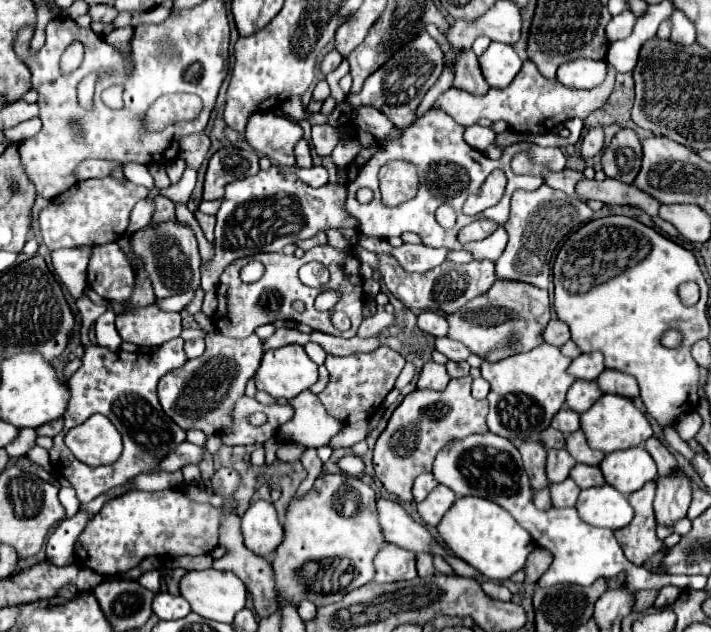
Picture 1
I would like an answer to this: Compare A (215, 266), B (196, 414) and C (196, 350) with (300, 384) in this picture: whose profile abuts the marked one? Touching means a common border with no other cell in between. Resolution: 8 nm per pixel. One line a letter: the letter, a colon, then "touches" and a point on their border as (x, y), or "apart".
A: apart
B: touches (260, 363)
C: apart

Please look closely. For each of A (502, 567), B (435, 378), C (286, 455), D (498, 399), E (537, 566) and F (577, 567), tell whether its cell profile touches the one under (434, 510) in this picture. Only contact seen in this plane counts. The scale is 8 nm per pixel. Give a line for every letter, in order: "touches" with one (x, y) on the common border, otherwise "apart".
A: touches (447, 511)
B: apart
C: apart
D: apart
E: apart
F: touches (450, 489)

